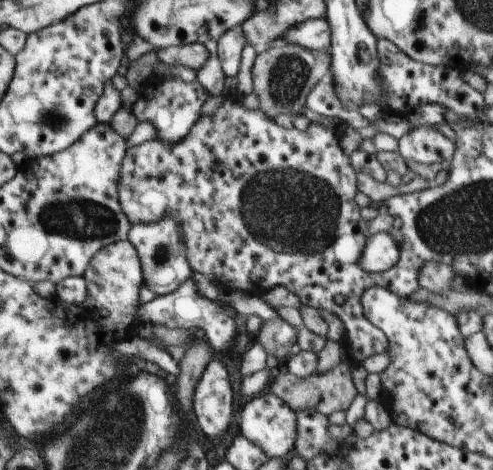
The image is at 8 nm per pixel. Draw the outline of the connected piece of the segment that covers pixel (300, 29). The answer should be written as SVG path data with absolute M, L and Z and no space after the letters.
M325 18L312 19L292 27L277 44L292 43L314 51L329 51L331 47L331 27Z

